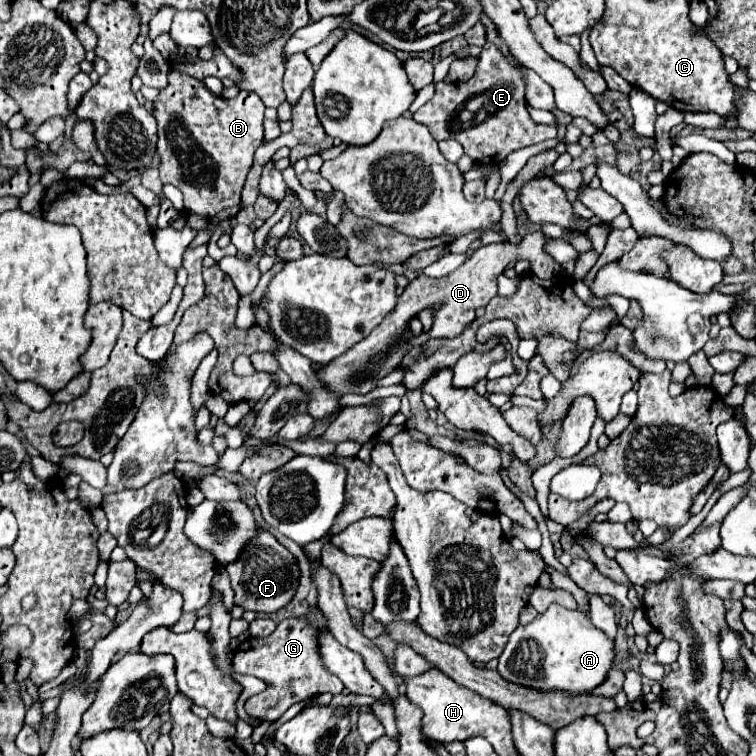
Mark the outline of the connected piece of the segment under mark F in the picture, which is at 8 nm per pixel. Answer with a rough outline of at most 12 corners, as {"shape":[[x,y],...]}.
{"shape":[[269,531],[227,571],[235,605],[275,613],[291,603],[297,557]]}

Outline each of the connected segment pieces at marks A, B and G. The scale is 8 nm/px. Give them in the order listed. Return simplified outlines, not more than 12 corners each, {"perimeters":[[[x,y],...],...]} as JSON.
{"perimeters":[[[551,605],[517,627],[497,671],[521,687],[589,695],[615,645]],[[169,71],[159,175],[185,211],[239,205],[263,143],[259,95]],[[287,617],[247,637],[237,673],[267,689],[245,711],[277,721],[291,705],[343,691],[319,663],[321,627]]]}

